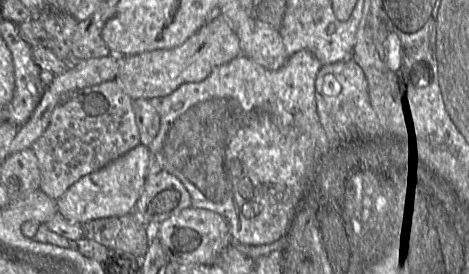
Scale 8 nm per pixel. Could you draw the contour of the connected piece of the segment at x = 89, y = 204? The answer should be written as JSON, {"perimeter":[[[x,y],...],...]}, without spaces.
{"perimeter":[[[140,144],[105,167],[83,176],[56,201],[58,213],[71,223],[83,225],[94,219],[135,211],[147,179],[150,156],[149,147]]]}

